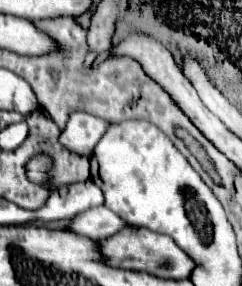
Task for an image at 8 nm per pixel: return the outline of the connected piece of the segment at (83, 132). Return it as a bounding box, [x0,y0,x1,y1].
[60,112,108,156]

